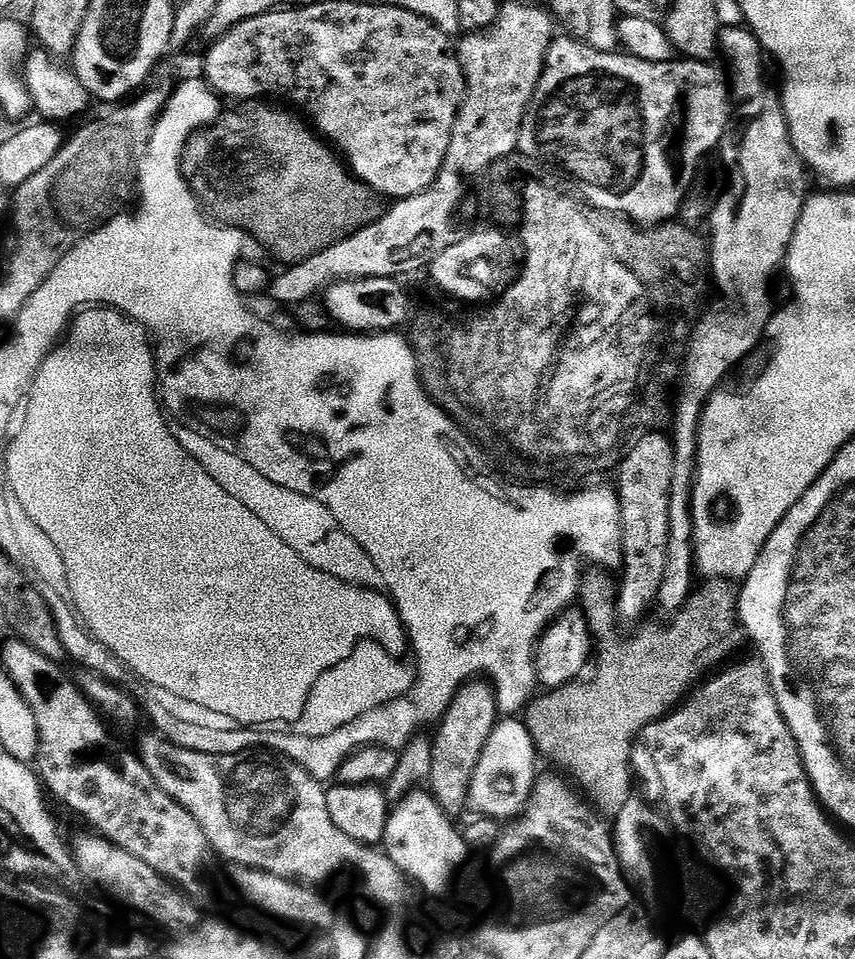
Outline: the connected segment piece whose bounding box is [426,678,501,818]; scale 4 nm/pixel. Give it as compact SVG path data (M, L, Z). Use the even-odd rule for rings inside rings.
M476 678L456 693L444 719L439 721L435 729L437 732L432 740L432 765L426 784L442 810L453 818L459 817L459 812L469 807L470 784L478 766L478 758L482 758L482 750L486 750L486 742L490 742L490 734L495 730L500 715L495 688L487 679Z

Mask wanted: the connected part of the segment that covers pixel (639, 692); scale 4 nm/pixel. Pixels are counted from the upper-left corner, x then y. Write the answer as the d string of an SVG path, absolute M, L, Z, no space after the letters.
M592 570L588 577L578 584L579 607L582 609L588 628L592 631L593 641L598 642L598 651L594 656L596 673L588 685L573 682L565 688L545 691L529 703L522 719L530 730L537 753L544 756L579 791L597 813L614 818L633 799L632 792L632 743L639 741L644 729L675 712L686 697L703 681L711 677L721 666L733 659L732 655L740 648L741 628L704 628L704 620L728 620L738 616L738 592L731 583L710 582L706 588L689 599L688 603L671 617L665 628L652 624L649 628L640 626L629 640L620 640L616 597L618 584L611 580L604 570Z

